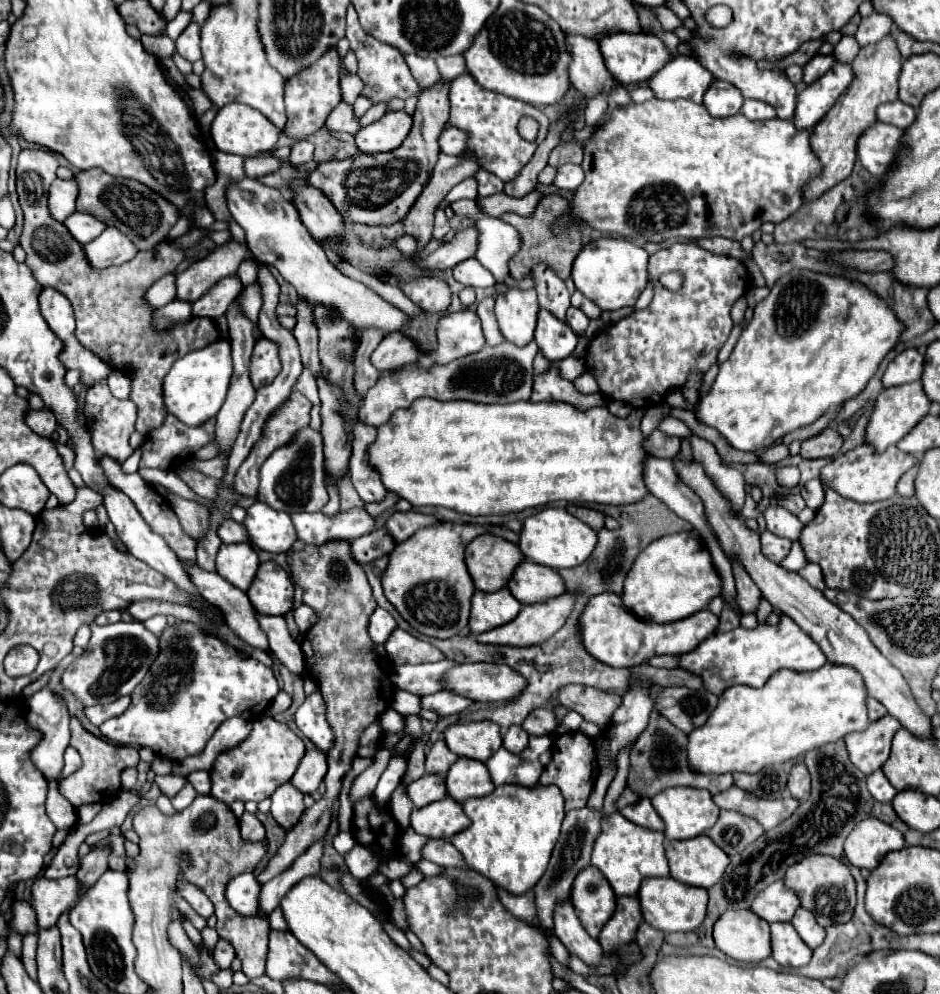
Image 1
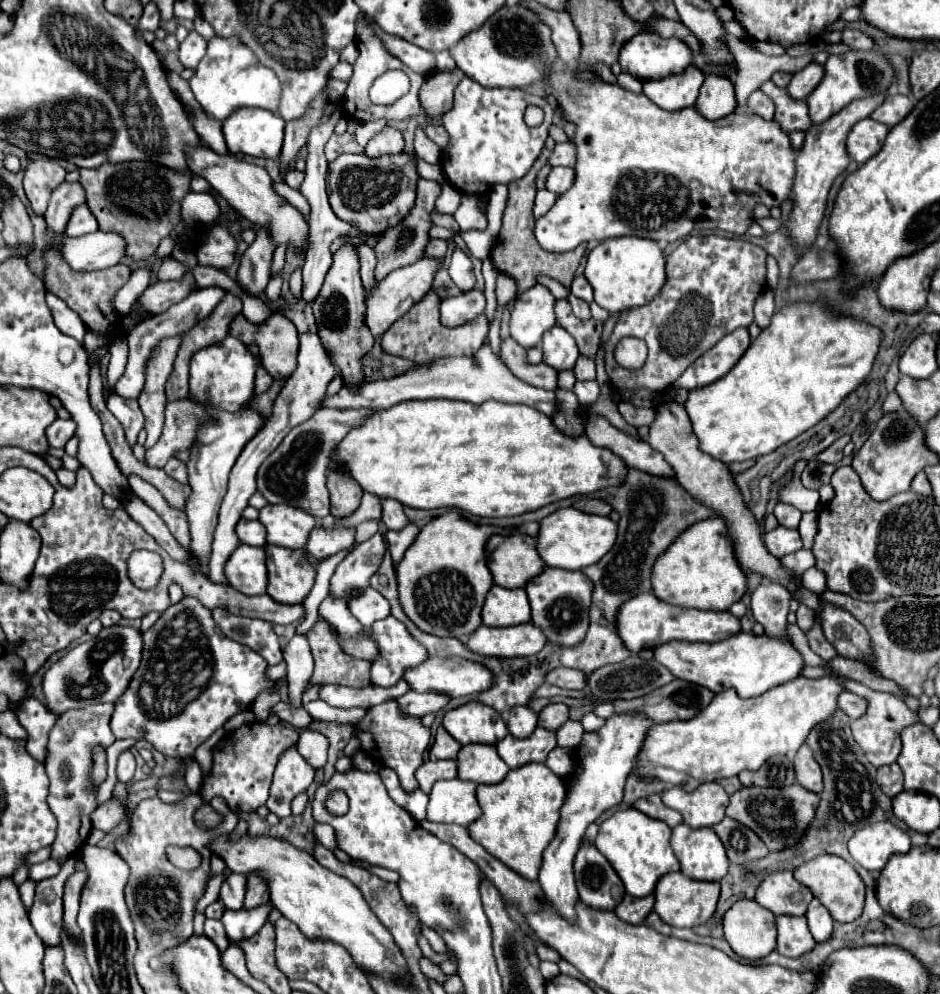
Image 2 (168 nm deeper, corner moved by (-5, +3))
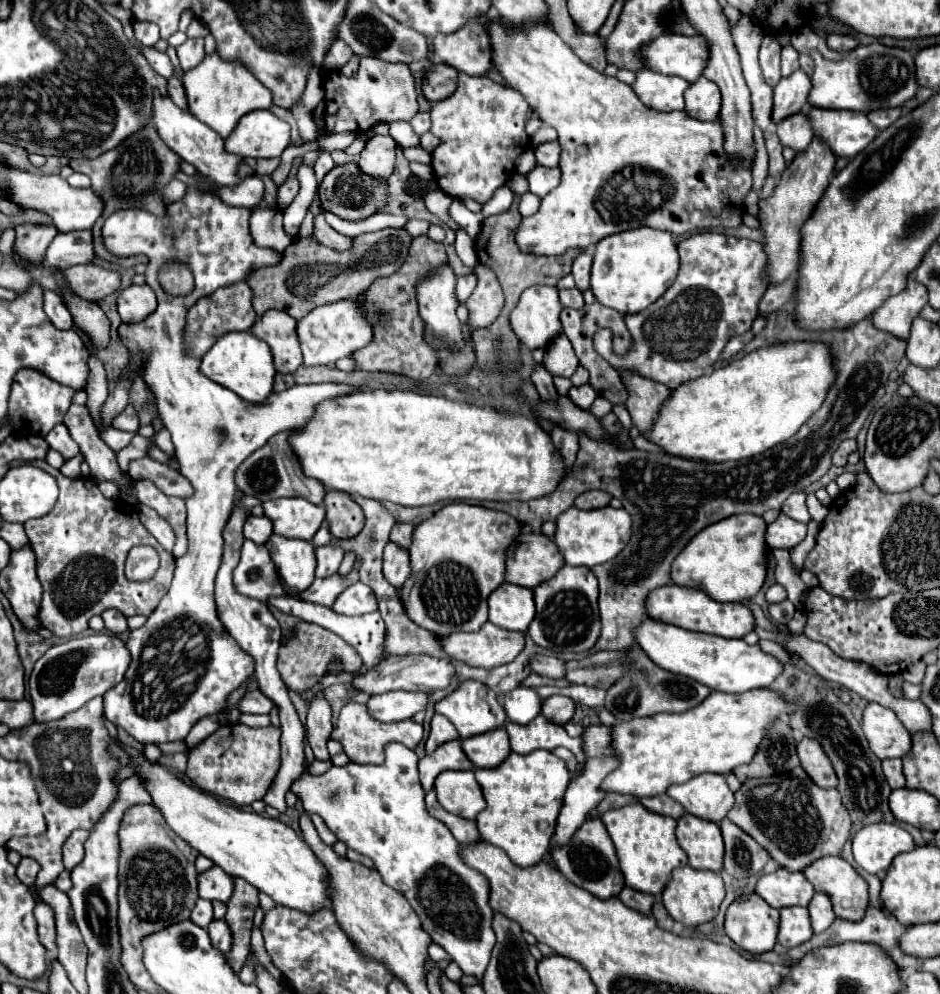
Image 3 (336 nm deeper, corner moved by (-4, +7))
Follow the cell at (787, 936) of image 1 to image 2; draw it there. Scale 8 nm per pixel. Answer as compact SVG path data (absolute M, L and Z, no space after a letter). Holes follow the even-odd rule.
M803 916L777 918L777 952L789 958L799 958L815 948L815 940Z

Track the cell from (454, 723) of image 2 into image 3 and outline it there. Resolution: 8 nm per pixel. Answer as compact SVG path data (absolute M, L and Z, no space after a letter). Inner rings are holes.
M472 680L462 682L454 692L436 702L436 712L456 726L460 738L490 732L506 722L496 694L488 686L482 686L482 682Z

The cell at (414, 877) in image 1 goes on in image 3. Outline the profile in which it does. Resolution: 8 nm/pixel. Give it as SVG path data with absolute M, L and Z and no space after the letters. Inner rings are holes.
M388 742L384 746L384 754L386 762L380 766L348 762L344 766L332 766L320 776L304 772L298 780L294 780L290 790L300 798L308 814L316 812L324 818L326 826L338 836L338 840L346 842L348 848L358 850L360 854L366 854L374 860L374 866L382 874L384 882L390 882L390 886L410 902L422 922L422 928L430 934L432 942L440 944L450 954L450 958L462 968L464 974L482 978L496 942L492 930L494 912L488 904L488 882L480 872L470 866L464 866L456 838L440 820L428 814L424 804L424 790L418 778L416 752L402 746L400 742Z

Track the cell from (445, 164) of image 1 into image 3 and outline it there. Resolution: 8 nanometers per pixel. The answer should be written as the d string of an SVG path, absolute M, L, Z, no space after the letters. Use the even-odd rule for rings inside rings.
M386 228L372 234L360 234L348 250L332 250L314 236L298 238L282 252L282 262L256 270L248 284L254 290L254 310L262 316L266 310L282 310L294 320L304 318L310 310L338 300L350 300L364 292L376 278L394 274L408 256L412 238L404 230Z

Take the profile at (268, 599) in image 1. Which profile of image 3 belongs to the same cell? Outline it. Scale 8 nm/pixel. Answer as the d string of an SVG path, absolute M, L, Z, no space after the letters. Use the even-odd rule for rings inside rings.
M272 534L270 540L266 542L266 548L270 550L274 564L278 566L286 594L296 596L314 582L316 556L314 546L310 542Z

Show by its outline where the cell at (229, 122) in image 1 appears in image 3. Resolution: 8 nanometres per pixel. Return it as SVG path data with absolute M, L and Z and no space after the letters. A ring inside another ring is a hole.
M254 110L240 118L226 150L242 158L280 158L288 144L290 126L270 110Z

